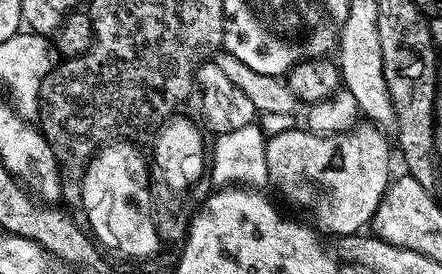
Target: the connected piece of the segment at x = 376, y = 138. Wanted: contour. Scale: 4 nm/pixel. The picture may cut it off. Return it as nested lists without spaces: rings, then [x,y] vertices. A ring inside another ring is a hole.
[[[302,127],[287,128],[276,136],[266,137],[268,181],[272,185],[275,183],[276,190],[289,203],[304,208],[312,216],[314,227],[328,237],[342,238],[362,233],[375,216],[393,176],[386,140],[376,127],[363,127],[338,137],[318,136]]]

